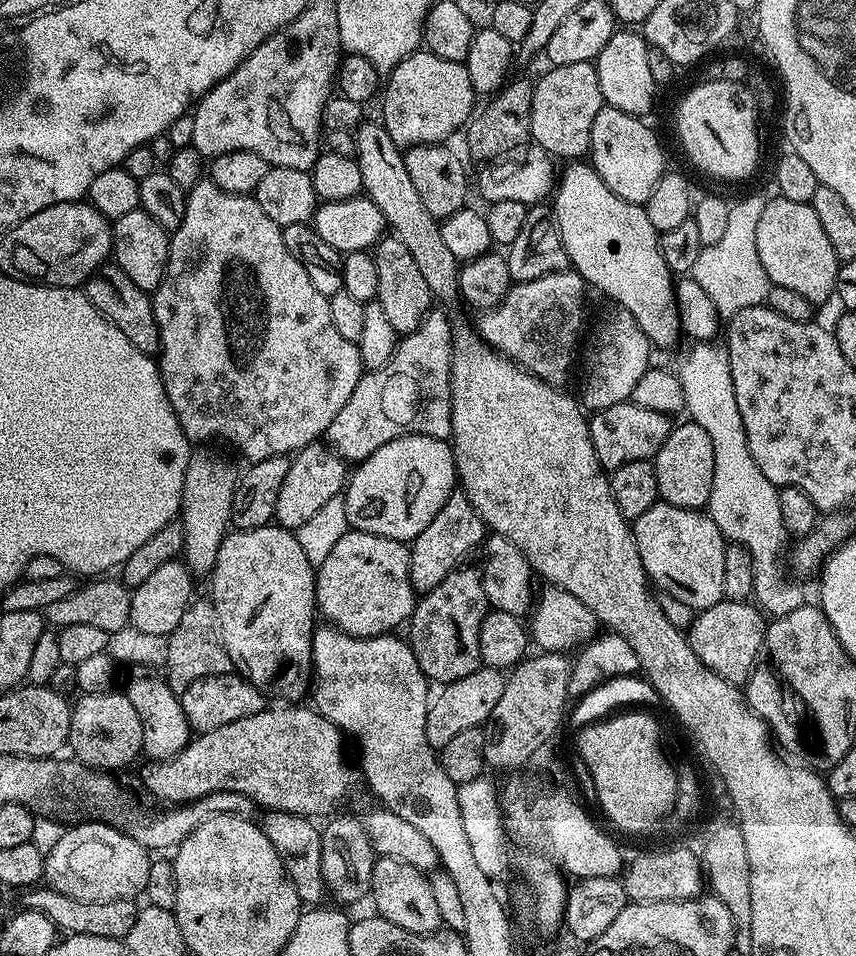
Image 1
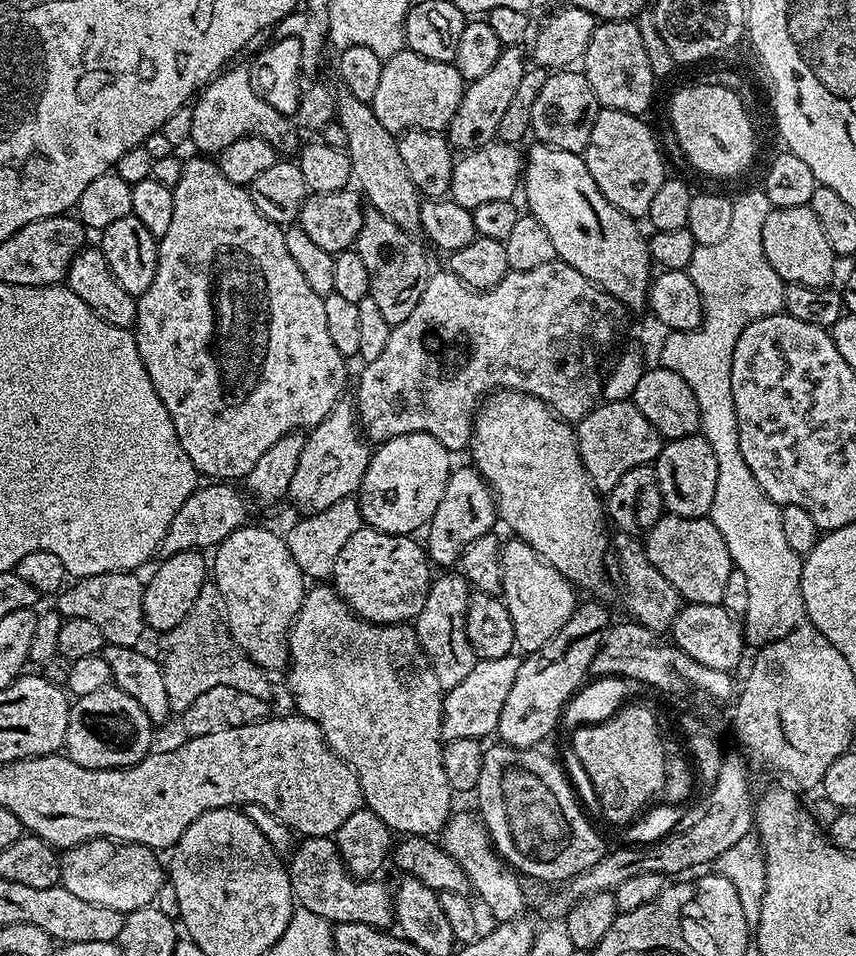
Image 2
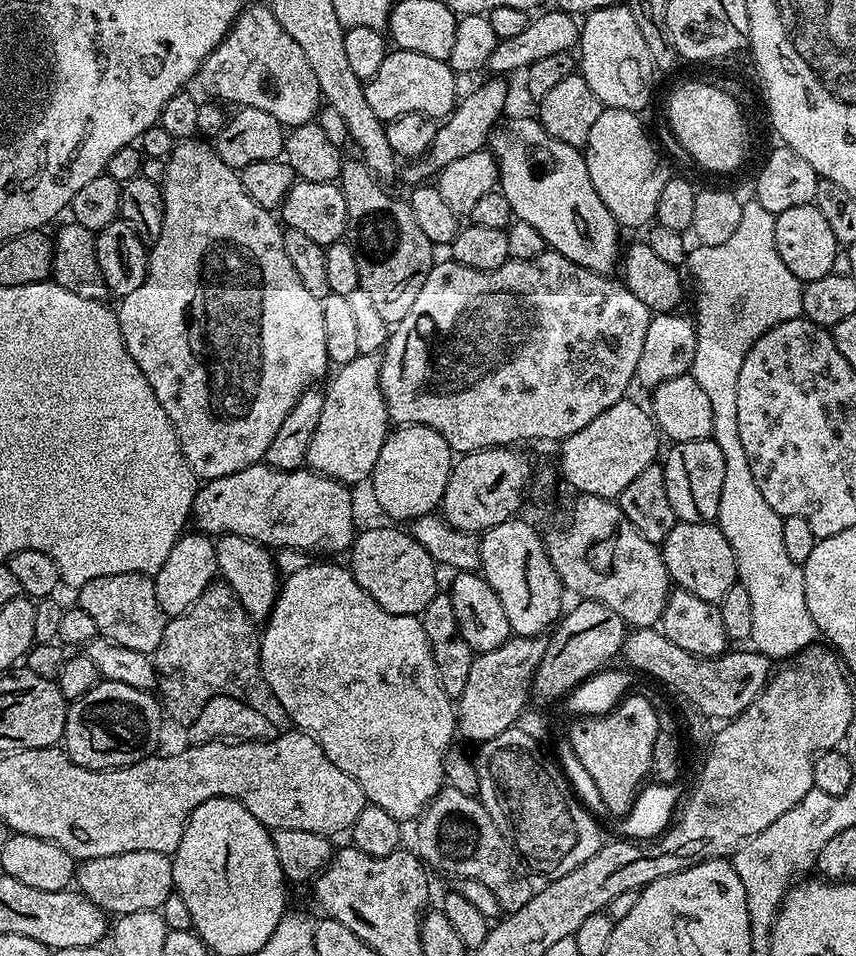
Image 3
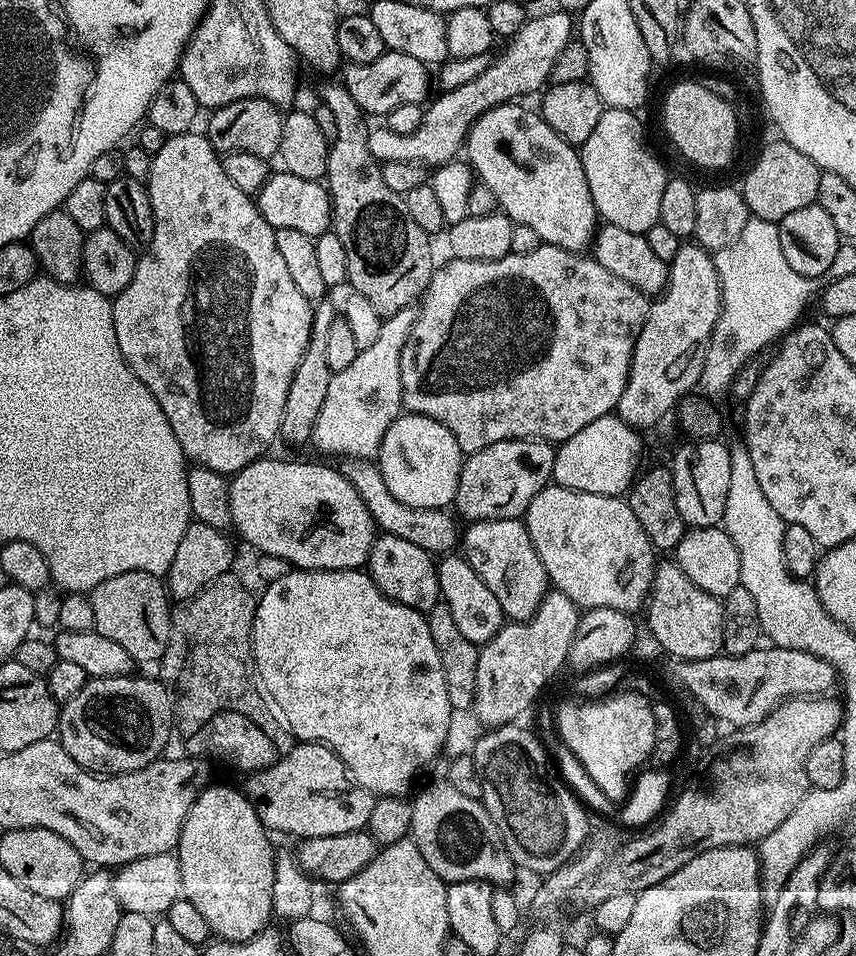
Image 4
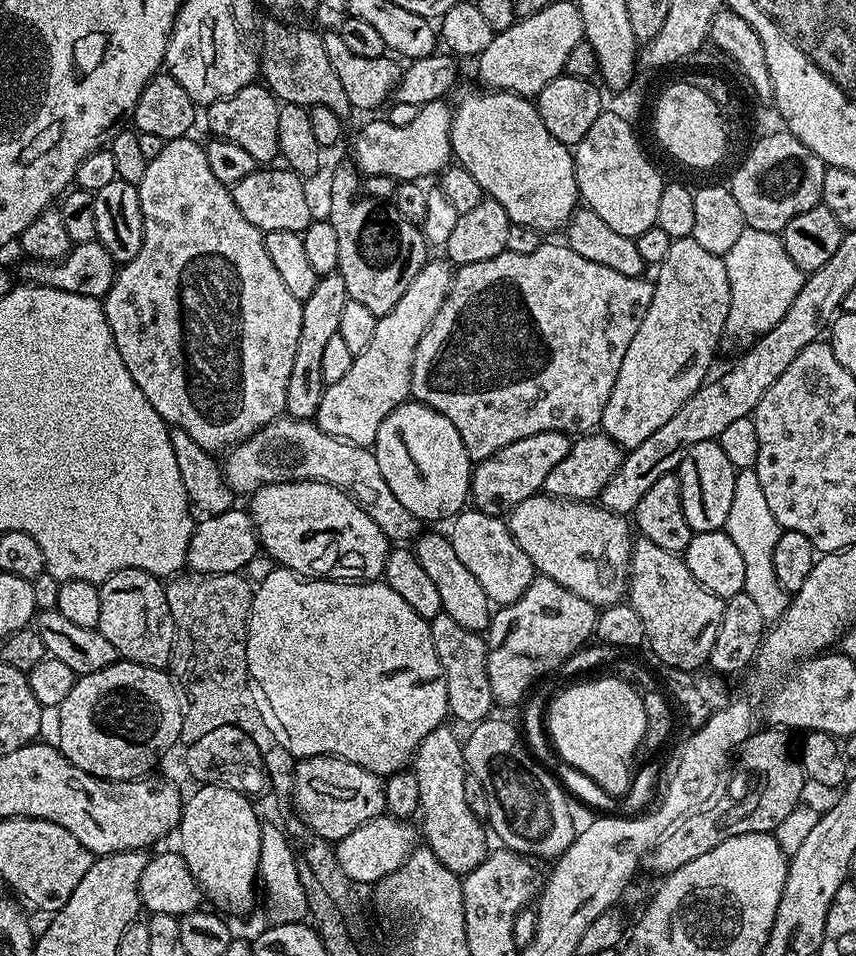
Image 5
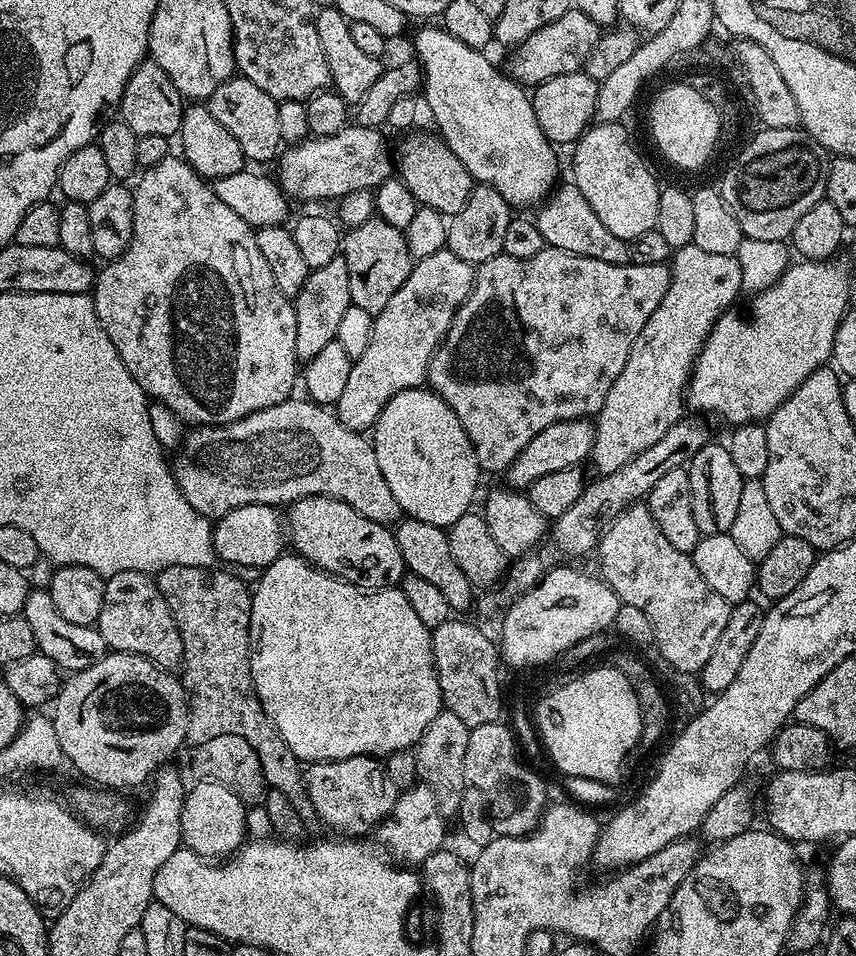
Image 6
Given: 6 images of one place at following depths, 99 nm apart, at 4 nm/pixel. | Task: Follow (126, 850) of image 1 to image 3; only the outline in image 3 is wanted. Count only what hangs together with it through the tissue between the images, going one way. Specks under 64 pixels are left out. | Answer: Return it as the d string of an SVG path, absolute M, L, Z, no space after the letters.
M134 850L106 858L85 860L78 868L78 888L109 914L138 910L154 912L163 906L168 895L174 890L172 861L165 853L154 850Z

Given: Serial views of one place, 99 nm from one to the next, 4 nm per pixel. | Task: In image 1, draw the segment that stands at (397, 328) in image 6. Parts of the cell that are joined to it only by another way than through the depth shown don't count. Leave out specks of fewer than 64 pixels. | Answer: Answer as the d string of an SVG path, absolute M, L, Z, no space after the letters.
M320 442L307 444L291 457L291 461L290 470L286 470L286 479L282 482L282 490L278 490L274 520L279 527L295 530L317 514L326 502L343 493L350 468L337 452Z

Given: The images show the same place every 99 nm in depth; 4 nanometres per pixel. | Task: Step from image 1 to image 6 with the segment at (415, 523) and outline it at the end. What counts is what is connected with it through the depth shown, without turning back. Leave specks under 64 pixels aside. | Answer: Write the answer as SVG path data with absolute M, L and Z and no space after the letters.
M407 388L394 394L376 419L370 439L378 458L378 467L382 469L382 478L386 478L386 486L390 486L390 494L394 494L405 517L430 522L447 530L473 507L472 499L476 496L476 487L480 484L480 476L482 477L474 446L466 430L462 430L462 422L454 410L450 410L450 406L446 406L446 402L431 388Z

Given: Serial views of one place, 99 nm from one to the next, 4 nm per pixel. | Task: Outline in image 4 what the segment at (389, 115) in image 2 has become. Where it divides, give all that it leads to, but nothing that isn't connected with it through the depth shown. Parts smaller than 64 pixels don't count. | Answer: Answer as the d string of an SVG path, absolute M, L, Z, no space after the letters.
M385 50L374 62L345 63L342 68L343 72L344 88L350 90L350 98L354 98L354 102L358 102L360 109L369 117L380 116L380 118L384 118L387 117L390 110L394 110L398 106L403 104L423 105L429 99L429 65L418 62L418 58L410 58L410 54L398 54Z

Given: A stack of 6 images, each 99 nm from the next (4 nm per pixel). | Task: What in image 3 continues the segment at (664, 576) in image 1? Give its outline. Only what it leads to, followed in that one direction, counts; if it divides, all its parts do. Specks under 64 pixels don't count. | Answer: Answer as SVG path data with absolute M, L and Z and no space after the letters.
M677 522L670 530L670 534L666 534L662 551L664 553L669 581L675 587L684 588L687 592L694 594L698 598L718 602L724 597L726 590L730 590L730 586L737 583L738 577L736 575L734 550L730 550L730 542L726 542L722 530L715 523L685 524L683 522Z

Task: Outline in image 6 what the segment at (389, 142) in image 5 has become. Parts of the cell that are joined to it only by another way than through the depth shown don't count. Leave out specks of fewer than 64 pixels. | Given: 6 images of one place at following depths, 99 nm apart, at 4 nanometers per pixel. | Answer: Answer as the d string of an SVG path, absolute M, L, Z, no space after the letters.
M353 123L338 134L301 140L283 149L279 157L278 183L285 196L296 200L332 200L351 194L354 190L375 190L394 172L394 156L388 153L385 133L378 128L363 128Z

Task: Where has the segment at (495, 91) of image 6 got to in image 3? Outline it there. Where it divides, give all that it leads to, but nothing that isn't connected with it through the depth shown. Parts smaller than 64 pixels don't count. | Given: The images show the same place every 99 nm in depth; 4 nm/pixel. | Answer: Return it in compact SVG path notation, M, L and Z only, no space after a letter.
M520 116L509 122L508 129L497 127L490 151L498 161L498 190L510 202L515 219L530 222L542 234L545 245L570 262L591 272L617 271L622 256L621 229L606 210L606 202L598 198L581 149L546 134L539 119Z

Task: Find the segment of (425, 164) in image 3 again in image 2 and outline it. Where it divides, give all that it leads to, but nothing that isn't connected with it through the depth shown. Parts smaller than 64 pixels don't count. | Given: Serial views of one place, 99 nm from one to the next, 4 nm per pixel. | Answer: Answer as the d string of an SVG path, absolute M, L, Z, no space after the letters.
M520 46L501 47L498 62L482 78L467 81L462 102L454 112L454 118L448 124L446 135L449 144L456 150L471 150L493 143L497 139L502 118L506 118L506 110L510 110L510 101L522 86L522 78L526 71L526 52Z

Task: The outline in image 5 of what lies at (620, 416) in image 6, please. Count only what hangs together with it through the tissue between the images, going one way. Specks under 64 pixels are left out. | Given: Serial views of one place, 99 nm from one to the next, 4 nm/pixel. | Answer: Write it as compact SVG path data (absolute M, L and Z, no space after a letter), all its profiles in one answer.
M693 236L672 241L670 250L666 250L666 258L662 258L655 272L650 306L640 319L634 338L630 338L630 347L622 358L618 378L614 378L614 388L610 390L610 398L606 398L599 423L603 435L609 436L624 450L646 442L646 438L650 438L658 426L670 422L670 418L674 418L674 414L678 414L678 410L682 410L685 402L705 383L716 343L724 336L730 310L730 278L726 274L724 258L698 246Z

